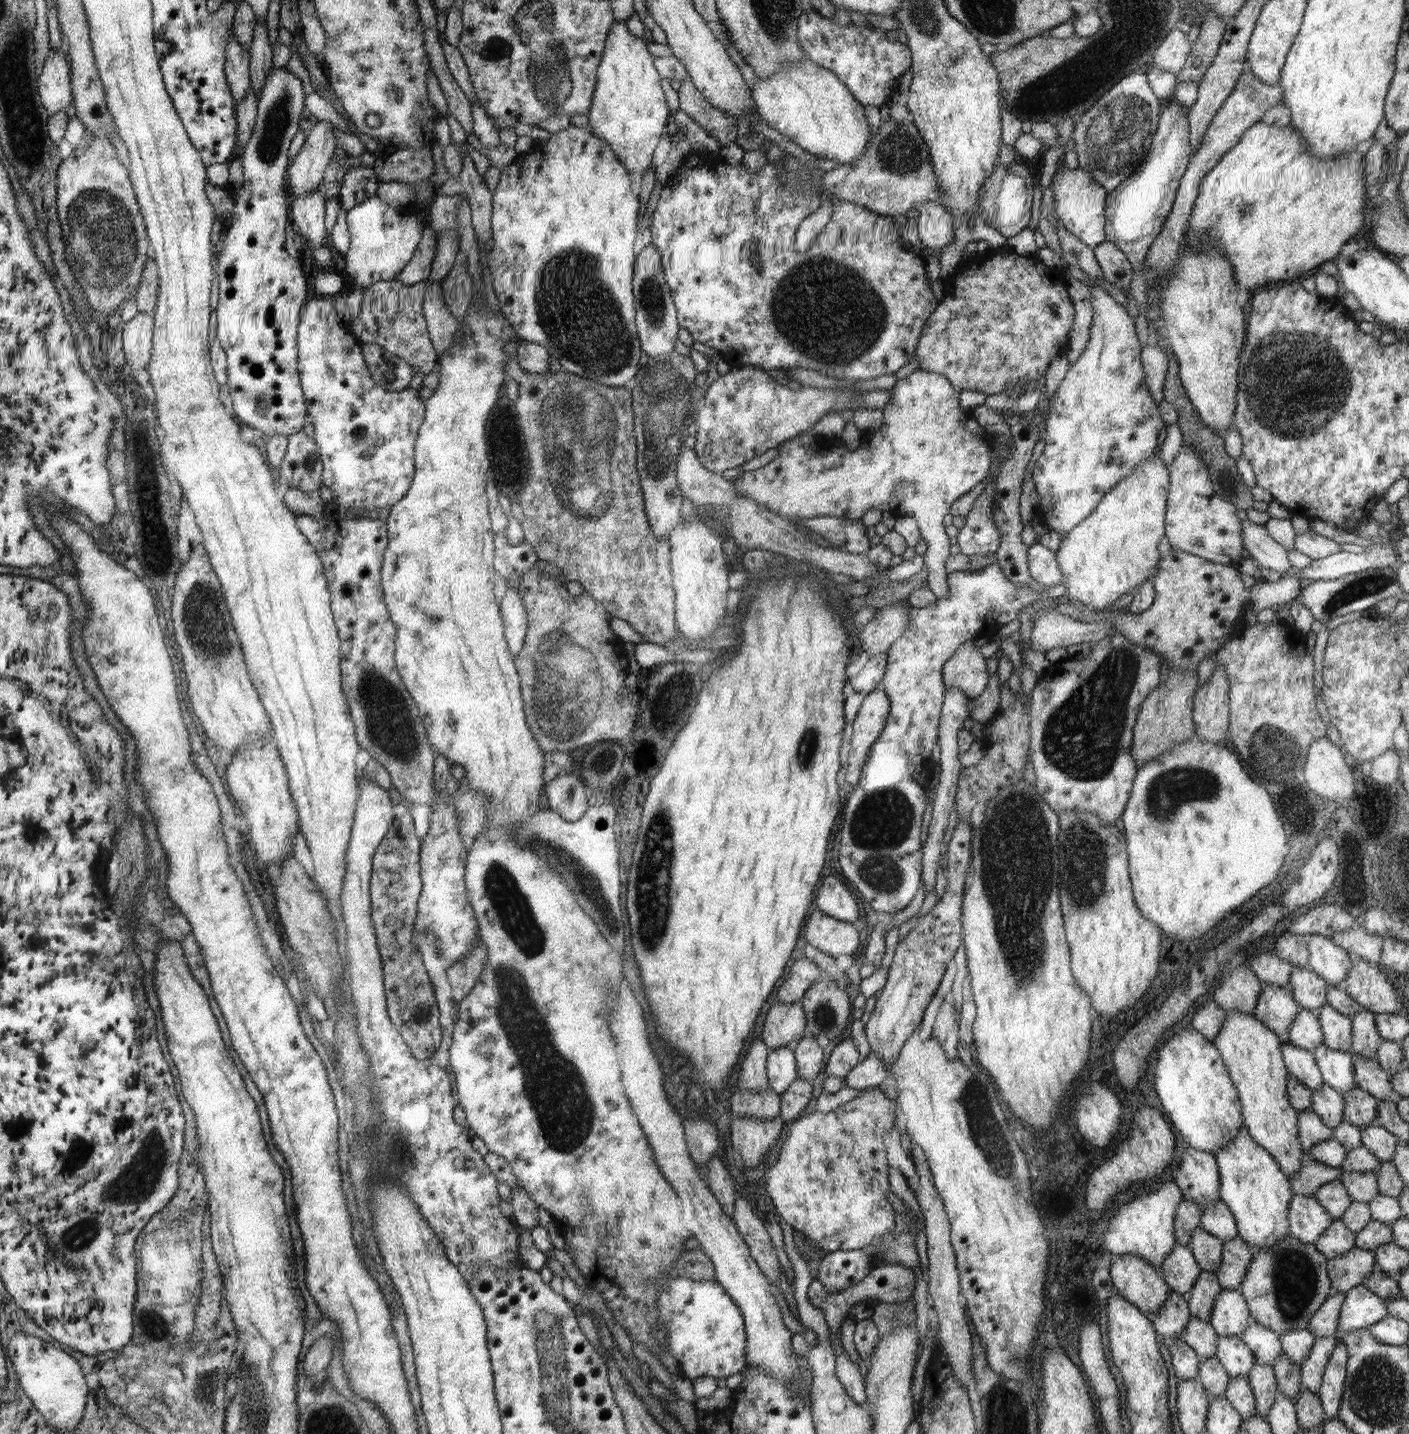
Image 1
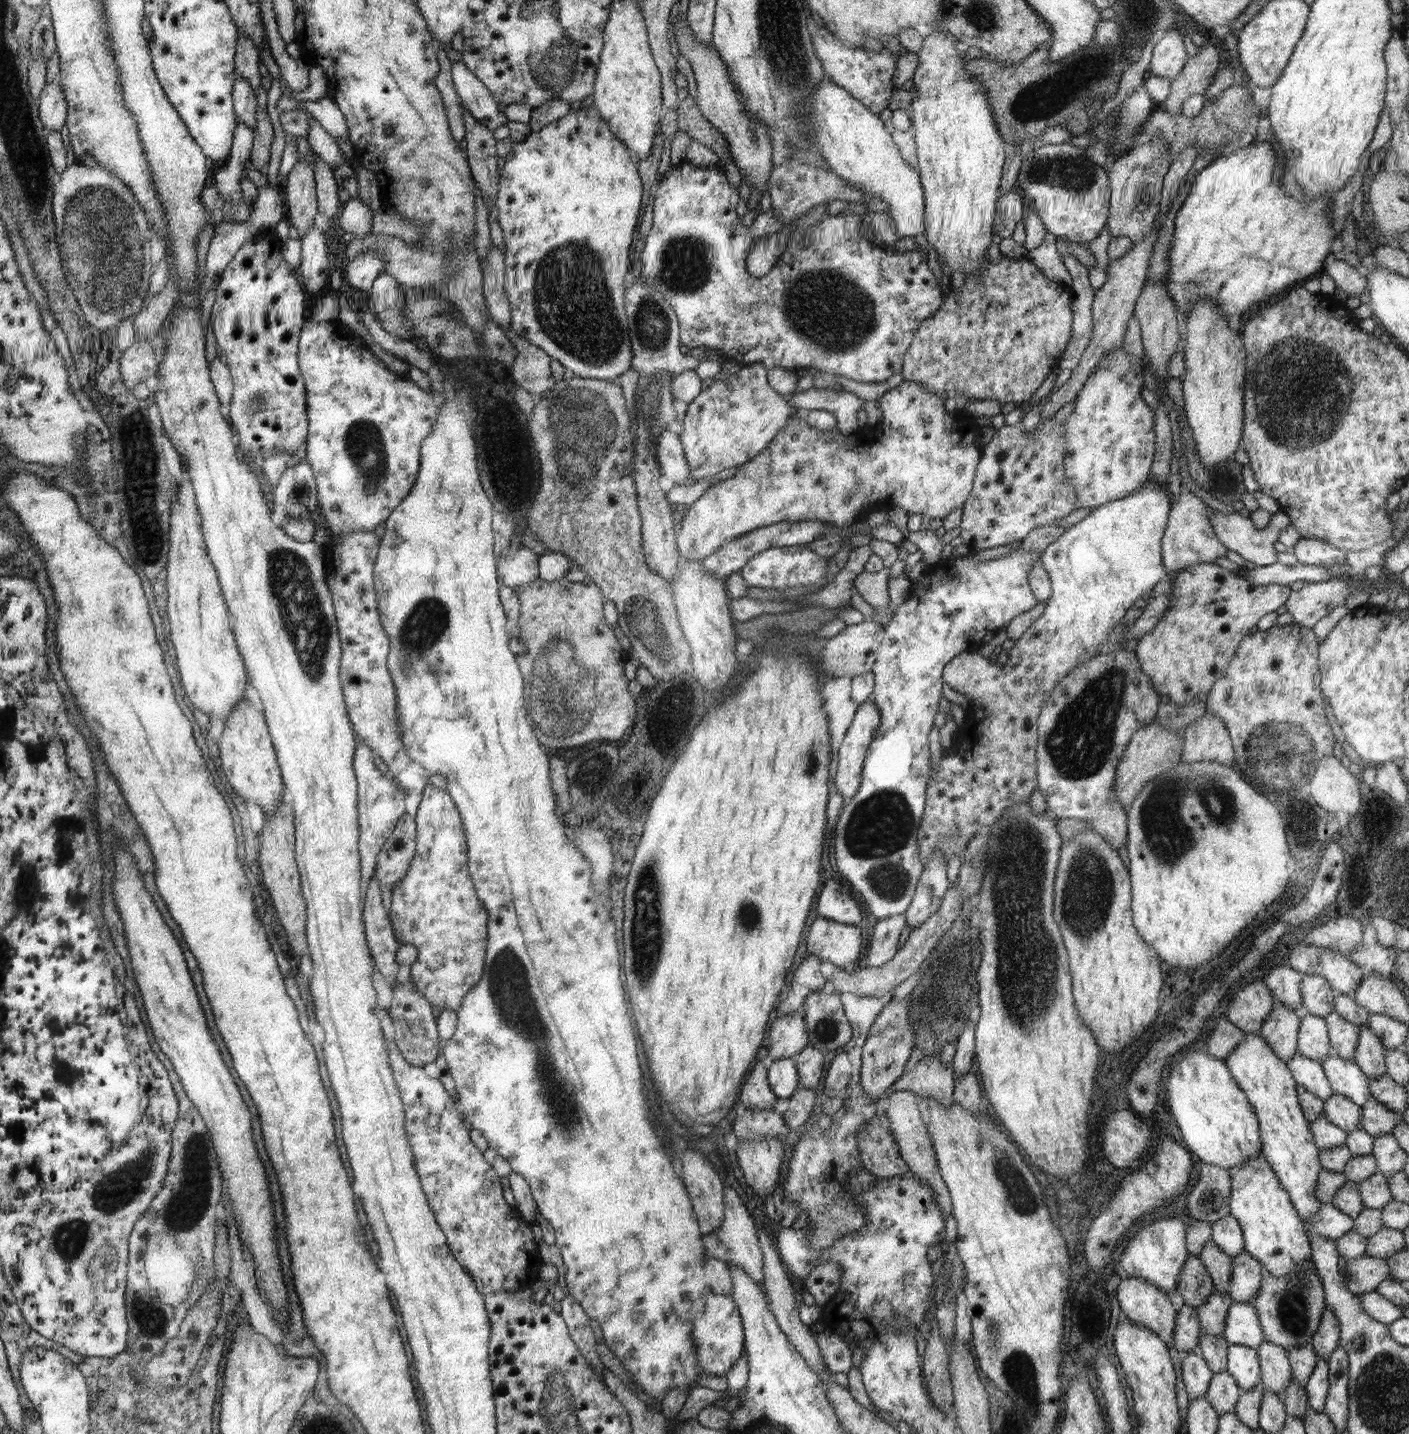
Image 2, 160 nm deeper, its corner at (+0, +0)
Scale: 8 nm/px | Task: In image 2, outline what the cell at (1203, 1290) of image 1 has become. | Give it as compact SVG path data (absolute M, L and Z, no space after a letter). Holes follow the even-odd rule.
M1215 1289L1207 1302L1196 1308L1202 1332L1223 1336L1226 1315L1232 1303L1233 1300L1227 1291Z

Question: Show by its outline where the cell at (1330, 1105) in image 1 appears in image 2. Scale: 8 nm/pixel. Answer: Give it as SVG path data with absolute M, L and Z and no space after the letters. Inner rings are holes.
M1334 1093L1328 1100L1324 1100L1323 1116L1342 1130L1361 1129L1361 1106L1354 1104L1349 1098Z

